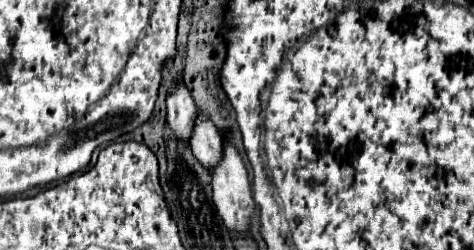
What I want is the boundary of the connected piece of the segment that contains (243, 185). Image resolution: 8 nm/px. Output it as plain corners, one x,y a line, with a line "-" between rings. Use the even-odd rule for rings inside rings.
226,136
222,140
224,140
224,160
220,160
216,172
212,174
212,188
214,188
212,198
226,228
232,232
248,234
248,218
256,208
252,200
248,174
232,140

